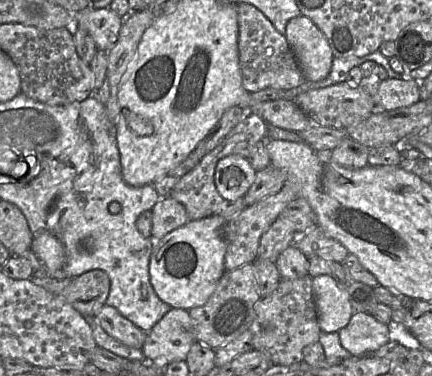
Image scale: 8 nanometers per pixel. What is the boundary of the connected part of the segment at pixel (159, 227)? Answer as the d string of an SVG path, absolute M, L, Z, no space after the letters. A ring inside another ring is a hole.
M171 197L161 198L152 208L151 239L162 239L168 233L185 225L189 217L184 206Z

